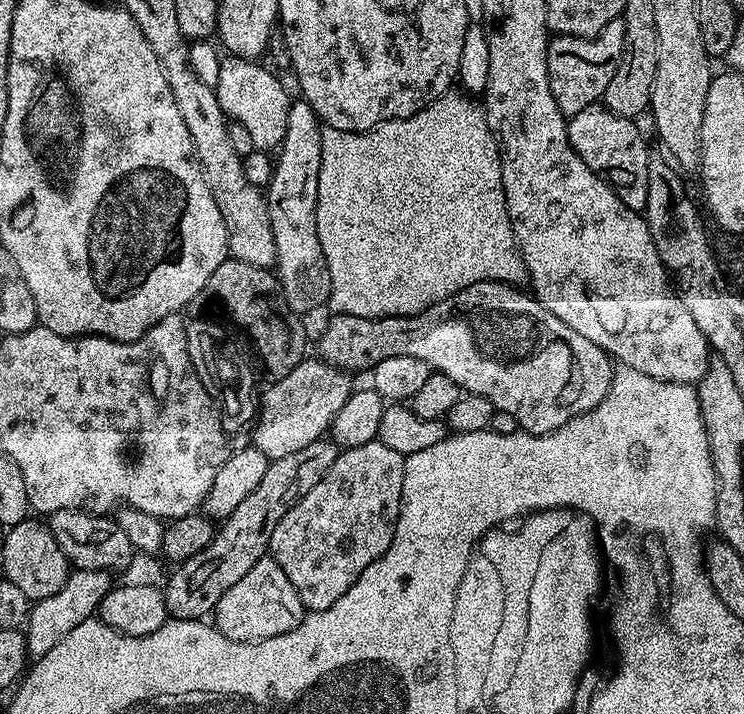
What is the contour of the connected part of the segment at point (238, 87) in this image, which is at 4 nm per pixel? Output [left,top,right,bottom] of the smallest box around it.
[215,57,292,152]

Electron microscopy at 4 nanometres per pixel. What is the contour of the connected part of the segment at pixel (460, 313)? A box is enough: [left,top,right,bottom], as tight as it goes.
[319,280,614,436]

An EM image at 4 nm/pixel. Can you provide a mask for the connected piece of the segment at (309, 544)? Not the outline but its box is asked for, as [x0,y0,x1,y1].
[268,438,406,612]

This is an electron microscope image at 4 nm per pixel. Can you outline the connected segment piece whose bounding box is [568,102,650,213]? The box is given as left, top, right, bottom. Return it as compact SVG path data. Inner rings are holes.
M597 102L568 120L568 141L578 158L586 162L586 166L601 173L604 179L619 191L622 202L626 202L630 210L643 213L646 194L650 194L650 151L648 152L648 144L644 141L638 125L636 120L627 120L626 117L605 108L603 103Z

